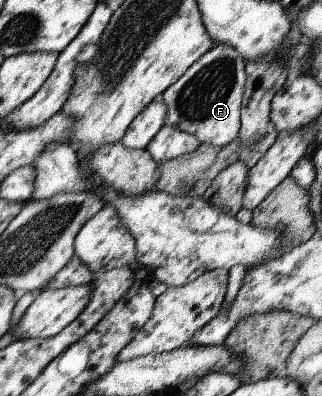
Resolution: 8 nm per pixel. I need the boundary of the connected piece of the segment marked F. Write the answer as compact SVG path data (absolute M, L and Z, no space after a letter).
M216 43L162 94L167 105L165 123L196 135L202 144L216 147L224 147L238 138L247 78L245 64L234 46Z

